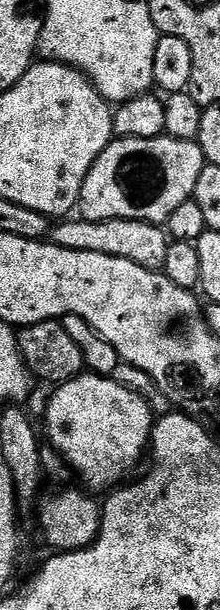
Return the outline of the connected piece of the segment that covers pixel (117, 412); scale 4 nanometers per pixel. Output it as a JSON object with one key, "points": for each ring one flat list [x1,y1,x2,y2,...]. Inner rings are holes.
{"points":[[80,375,65,381,54,390,47,405,46,440,57,450,60,457,73,470,74,476,84,481,88,490,107,489,111,491,128,480,127,473,135,469,139,460,144,460,153,428,153,414,146,401,128,389,121,387,114,379,104,379,98,375]]}

